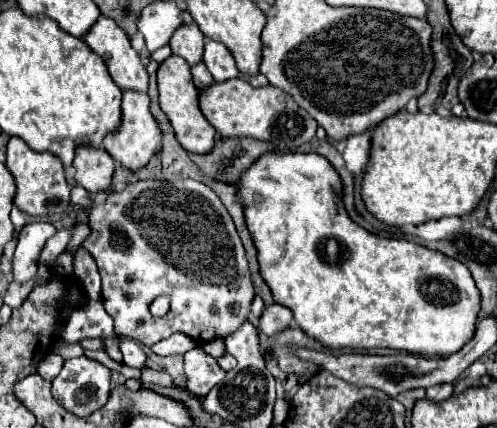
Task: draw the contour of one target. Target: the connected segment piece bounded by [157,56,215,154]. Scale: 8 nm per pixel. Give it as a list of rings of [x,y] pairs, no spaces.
[[[171,56],[159,66],[157,82],[159,82],[161,108],[171,120],[171,126],[175,128],[179,144],[191,154],[209,154],[215,148],[215,128],[207,122],[207,118],[199,108],[199,88],[193,84],[191,66],[183,58]]]

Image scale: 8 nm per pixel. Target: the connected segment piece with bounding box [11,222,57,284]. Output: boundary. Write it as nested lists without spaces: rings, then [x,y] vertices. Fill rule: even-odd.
[[[49,222],[27,224],[17,236],[17,248],[11,260],[15,282],[31,282],[39,270],[39,256],[47,240],[57,234],[57,228]]]

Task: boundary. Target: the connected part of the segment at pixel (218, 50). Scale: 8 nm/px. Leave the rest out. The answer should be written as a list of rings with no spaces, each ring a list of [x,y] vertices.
[[[205,40],[205,54],[203,54],[203,62],[207,66],[207,70],[213,74],[215,82],[225,82],[225,80],[233,80],[237,76],[241,76],[241,72],[235,66],[233,54],[215,40]]]

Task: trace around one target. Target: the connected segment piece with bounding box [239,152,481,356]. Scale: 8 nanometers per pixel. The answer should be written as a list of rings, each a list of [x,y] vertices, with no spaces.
[[[315,152],[309,154],[263,154],[253,166],[251,170],[247,170],[239,182],[239,196],[245,208],[245,222],[247,228],[253,236],[253,242],[257,246],[259,252],[259,266],[261,266],[261,276],[265,278],[265,282],[269,284],[275,302],[287,306],[293,310],[295,322],[301,326],[301,330],[309,336],[313,336],[315,340],[319,340],[325,348],[393,348],[393,350],[405,350],[411,354],[423,354],[423,356],[449,356],[457,350],[461,350],[461,346],[465,346],[465,342],[469,342],[469,338],[473,336],[473,326],[477,324],[477,316],[481,310],[481,292],[469,272],[469,268],[465,268],[459,260],[451,260],[449,256],[429,250],[425,246],[419,246],[415,242],[409,240],[389,240],[389,238],[379,238],[371,232],[367,232],[365,228],[361,228],[359,224],[355,224],[349,214],[343,210],[341,206],[341,178],[337,174],[337,170],[333,168],[333,164]]]

